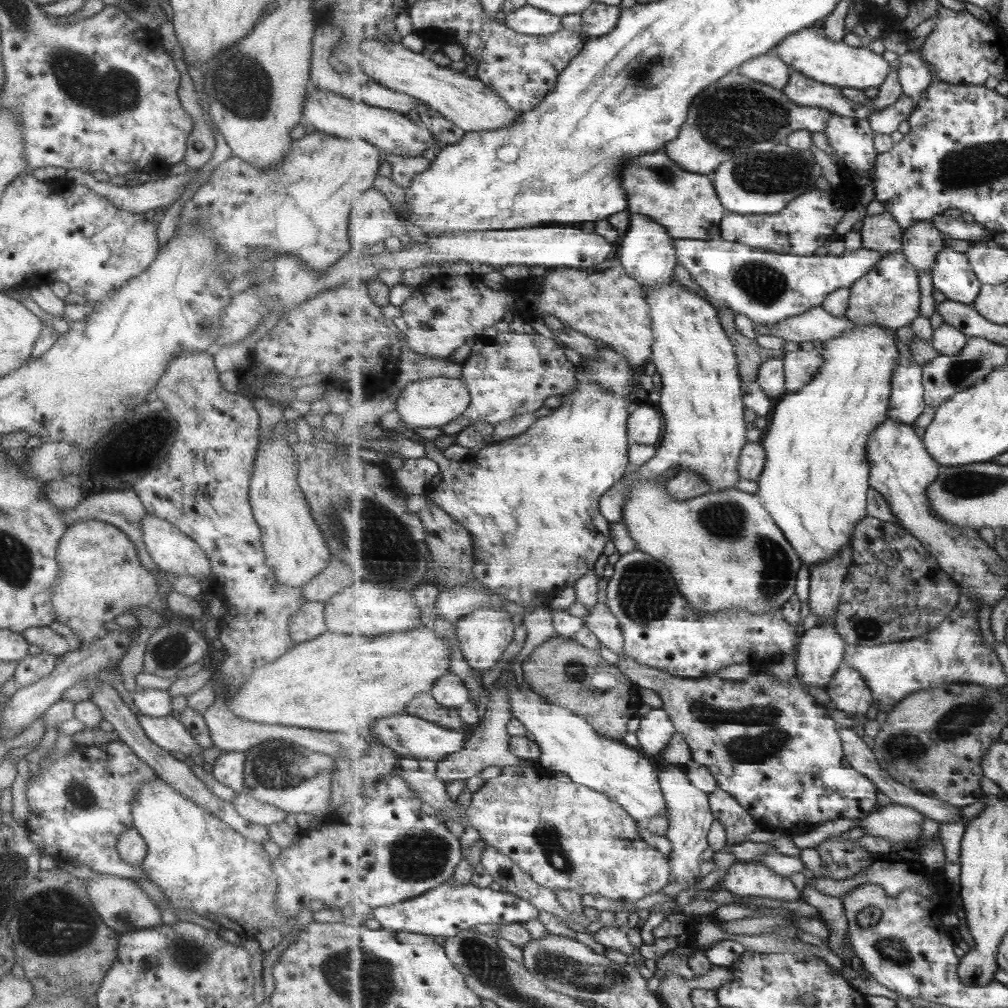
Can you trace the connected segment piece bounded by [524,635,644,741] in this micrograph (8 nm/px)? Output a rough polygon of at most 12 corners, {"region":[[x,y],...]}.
{"region":[[554,636],[525,680],[622,741],[639,684],[576,638]]}

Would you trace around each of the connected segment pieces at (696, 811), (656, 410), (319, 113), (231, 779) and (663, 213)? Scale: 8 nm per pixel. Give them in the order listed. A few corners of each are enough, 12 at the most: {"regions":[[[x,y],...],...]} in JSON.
{"regions":[[[686,767],[660,775],[676,882],[698,878],[717,818]],[[640,402],[629,420],[631,444],[660,446],[665,416]],[[328,90],[304,102],[310,129],[424,156],[440,140],[402,112]],[[225,752],[215,759],[213,776],[242,793],[245,754]],[[666,149],[627,161],[633,214],[675,240],[712,240],[728,214],[715,182]]]}

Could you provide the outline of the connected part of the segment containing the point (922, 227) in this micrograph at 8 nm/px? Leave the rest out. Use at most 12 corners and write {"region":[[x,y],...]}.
{"region":[[930,222],[905,231],[904,252],[921,272],[933,272],[946,248]]}

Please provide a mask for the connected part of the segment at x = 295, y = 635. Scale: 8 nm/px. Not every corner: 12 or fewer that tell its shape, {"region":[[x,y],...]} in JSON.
{"region":[[307,601],[290,617],[294,644],[327,632],[325,603]]}

